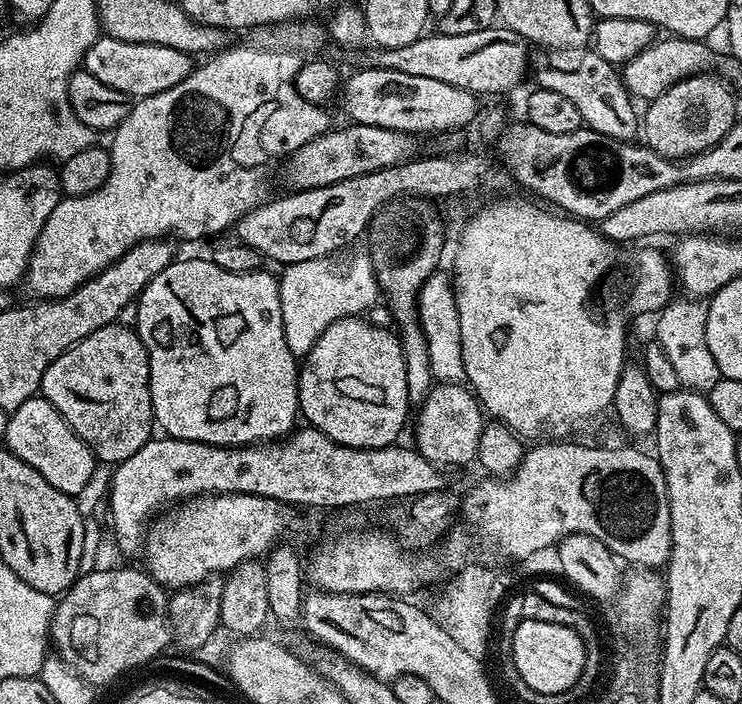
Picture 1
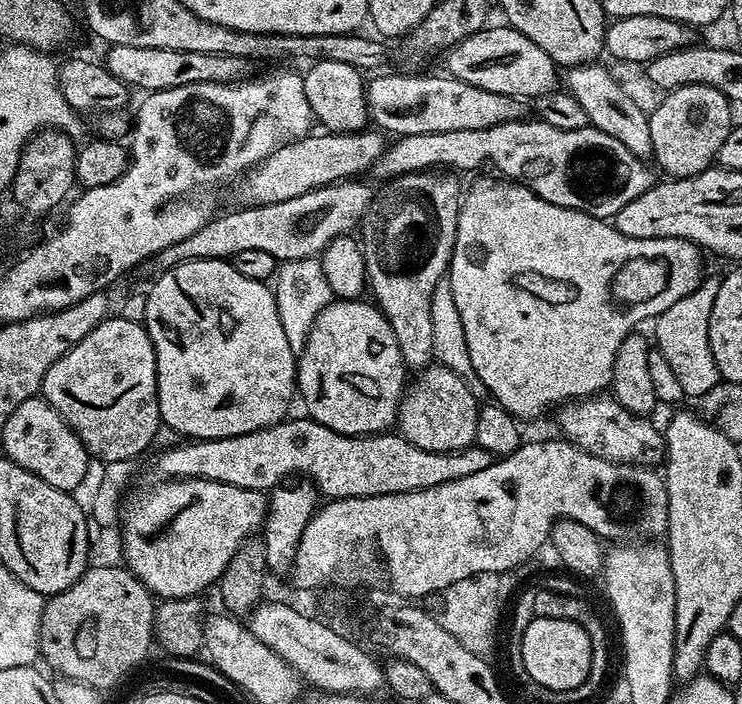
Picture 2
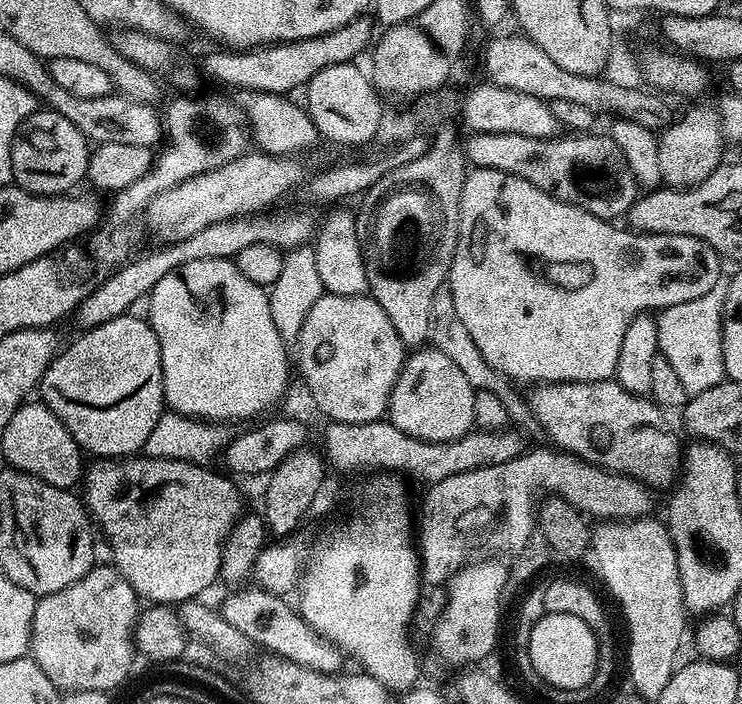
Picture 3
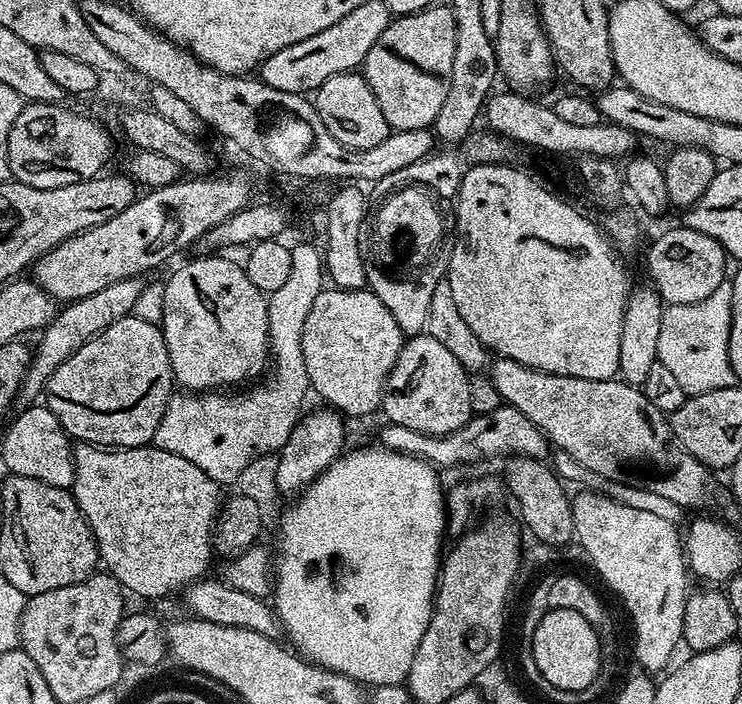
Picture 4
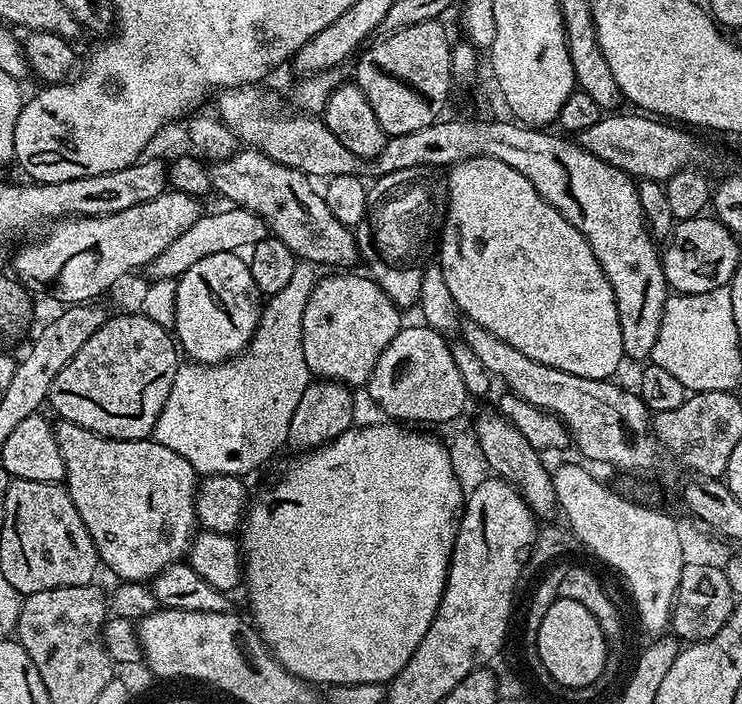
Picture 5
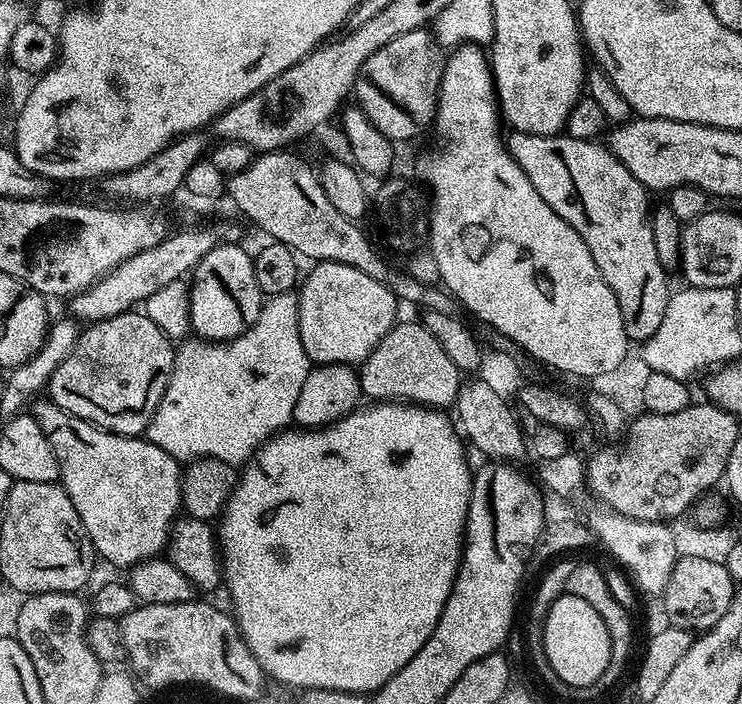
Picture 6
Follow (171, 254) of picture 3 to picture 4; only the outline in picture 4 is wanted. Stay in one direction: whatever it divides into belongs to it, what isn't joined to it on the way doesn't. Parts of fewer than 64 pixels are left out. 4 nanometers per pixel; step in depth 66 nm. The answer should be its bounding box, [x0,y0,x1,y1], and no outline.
[19,276,145,402]

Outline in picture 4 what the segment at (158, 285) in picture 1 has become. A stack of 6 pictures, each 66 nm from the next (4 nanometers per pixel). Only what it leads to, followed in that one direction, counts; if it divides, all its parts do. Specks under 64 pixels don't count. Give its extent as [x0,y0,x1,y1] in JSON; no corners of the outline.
[162,254,270,394]

